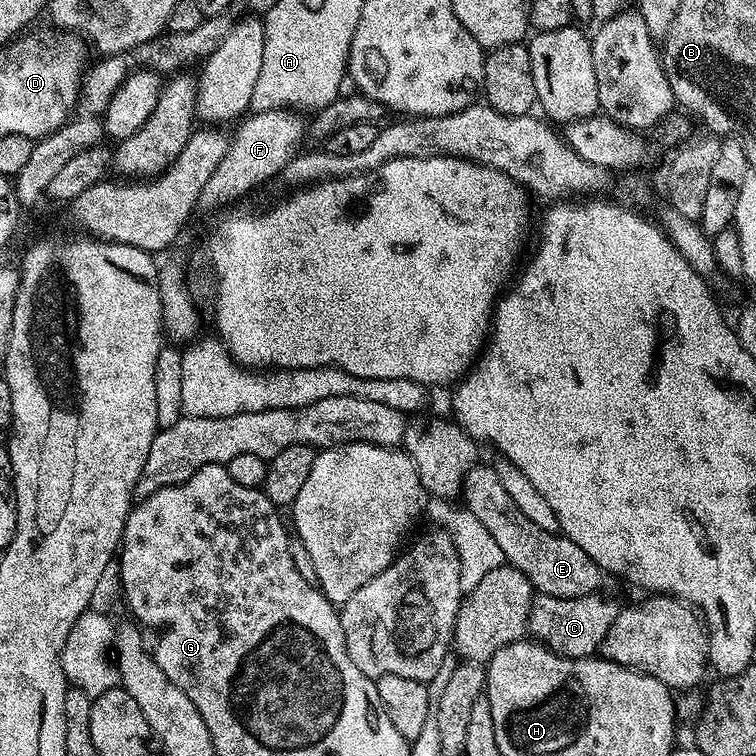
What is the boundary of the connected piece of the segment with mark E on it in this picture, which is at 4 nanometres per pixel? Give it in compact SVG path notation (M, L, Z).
M474 466L466 474L462 504L470 514L474 514L474 518L478 518L478 522L482 522L482 526L486 526L486 530L490 530L494 542L498 542L498 547L502 549L505 561L526 574L533 589L541 596L573 600L597 595L606 580L606 574L594 563L590 554L586 554L582 546L567 536L534 526L534 522L530 522L530 518L526 518L526 514L514 506L510 494L506 494L495 467L480 467Z

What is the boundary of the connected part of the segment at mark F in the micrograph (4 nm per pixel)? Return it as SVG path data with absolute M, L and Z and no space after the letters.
M286 108L245 115L235 125L236 133L231 133L226 154L222 162L218 162L218 170L214 170L214 174L210 174L210 182L202 186L199 203L203 207L205 205L208 208L216 208L219 204L250 191L271 176L279 177L286 162L297 155L301 147L300 139L306 136L306 120L300 116L303 115L299 111Z

